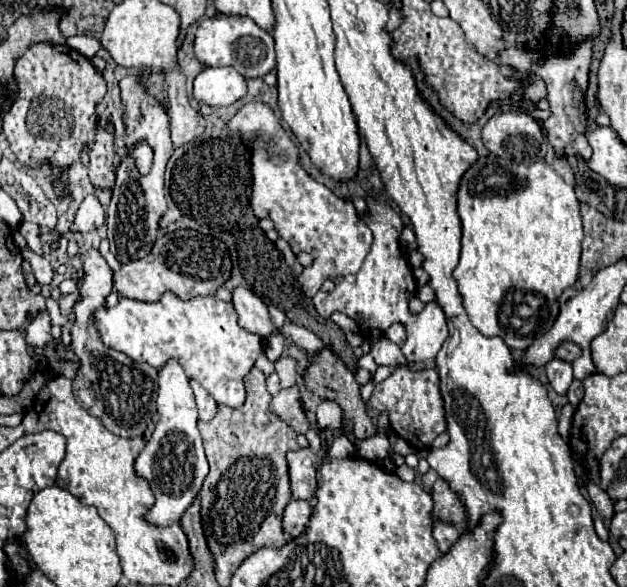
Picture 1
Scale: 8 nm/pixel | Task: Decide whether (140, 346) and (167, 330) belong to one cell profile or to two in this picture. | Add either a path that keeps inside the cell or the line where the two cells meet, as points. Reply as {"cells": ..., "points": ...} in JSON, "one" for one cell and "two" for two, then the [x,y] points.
{"cells":"one","points":[[138,343]]}

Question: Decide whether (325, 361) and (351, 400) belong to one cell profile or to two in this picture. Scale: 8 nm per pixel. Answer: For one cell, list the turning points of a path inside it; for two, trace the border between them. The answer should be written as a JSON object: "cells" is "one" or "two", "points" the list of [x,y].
{"cells":"one","points":[[331,383]]}

